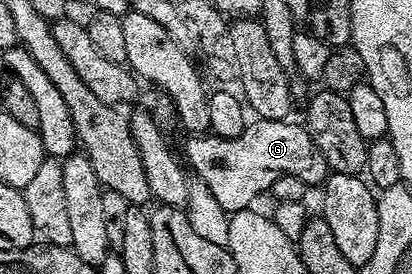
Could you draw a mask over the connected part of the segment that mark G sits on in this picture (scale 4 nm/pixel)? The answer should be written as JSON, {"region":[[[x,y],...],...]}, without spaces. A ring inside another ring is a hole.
{"region":[[[256,118],[248,122],[245,130],[237,137],[217,137],[191,135],[183,151],[187,154],[185,163],[194,173],[198,182],[204,183],[217,197],[221,209],[229,213],[246,211],[259,194],[270,192],[273,181],[277,177],[301,177],[308,188],[315,189],[326,184],[329,168],[325,157],[321,157],[321,149],[309,137],[306,126],[291,123],[287,119]]]}

